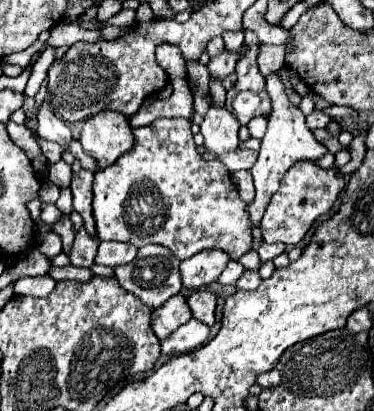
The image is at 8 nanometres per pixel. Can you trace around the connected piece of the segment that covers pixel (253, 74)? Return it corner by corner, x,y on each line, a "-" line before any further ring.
245,30
245,44
247,44
247,50
245,54
239,58
237,62
237,68
235,68
235,74
237,74
237,82
233,84
233,88
227,92
227,104
225,108
229,110
231,108
231,102
233,102
233,96
241,90
253,90
261,96
261,106
257,110
257,114
269,114
271,110
271,100
267,98
267,92
265,92
265,78
261,76
259,72
259,66
257,66
257,56
259,56
259,38
253,30

